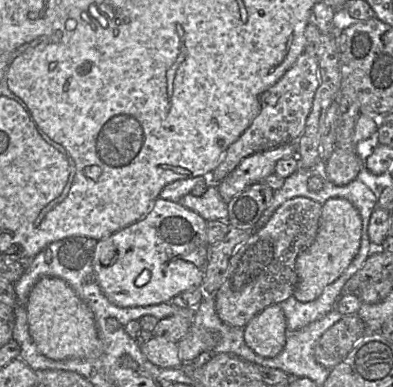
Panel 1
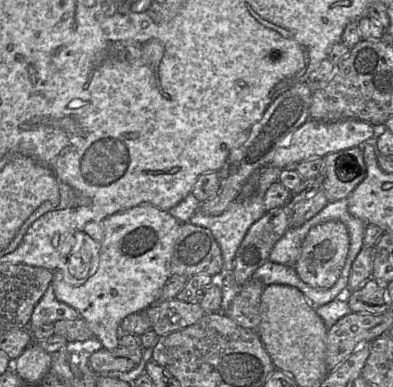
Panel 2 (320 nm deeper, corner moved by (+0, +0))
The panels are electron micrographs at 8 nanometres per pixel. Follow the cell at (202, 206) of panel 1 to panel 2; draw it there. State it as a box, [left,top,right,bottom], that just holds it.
[189,165,282,277]

